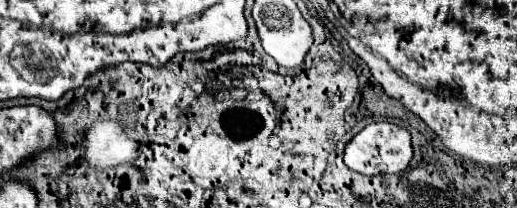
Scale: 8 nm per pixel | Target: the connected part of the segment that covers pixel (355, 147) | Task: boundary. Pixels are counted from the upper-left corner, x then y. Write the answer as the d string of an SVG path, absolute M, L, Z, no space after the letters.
M371 123L363 127L347 145L345 145L345 163L349 169L363 173L363 175L377 175L377 173L401 173L409 167L413 157L411 149L411 135L407 129L395 123Z

